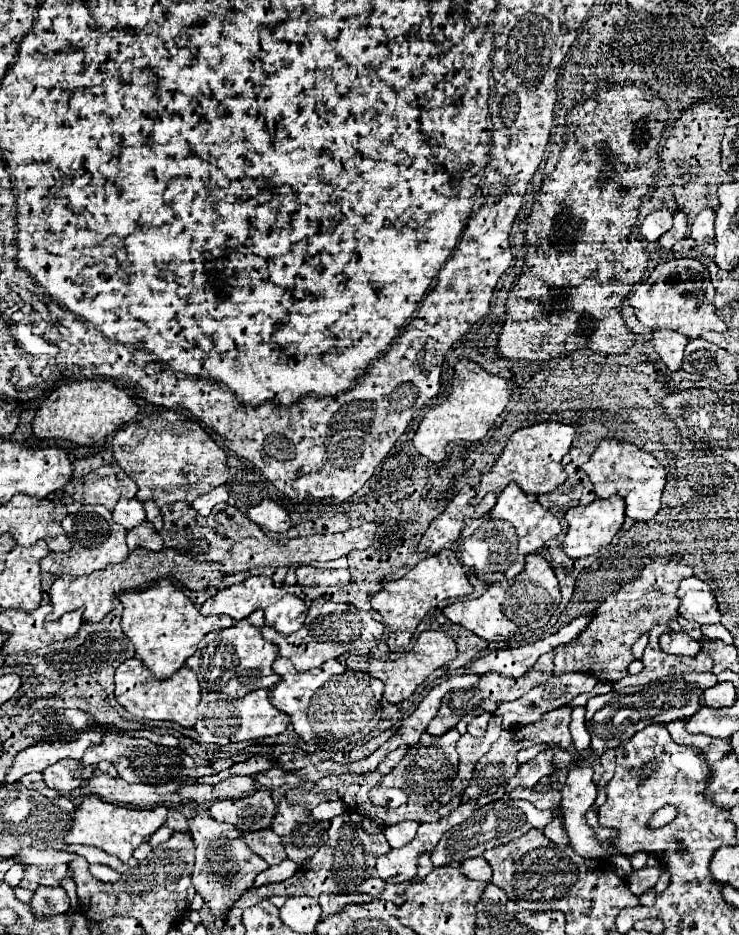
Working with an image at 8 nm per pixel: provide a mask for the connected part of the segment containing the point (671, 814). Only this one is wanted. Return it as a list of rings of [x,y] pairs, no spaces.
[[[668,805],[668,807],[662,807],[662,809],[652,817],[650,825],[652,825],[652,827],[662,827],[662,825],[670,823],[670,819],[674,819],[674,817],[676,817],[676,809]]]

